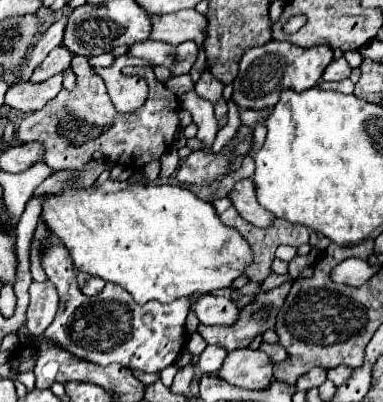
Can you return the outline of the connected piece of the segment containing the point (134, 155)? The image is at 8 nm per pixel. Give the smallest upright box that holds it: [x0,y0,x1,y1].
[16,56,180,172]

